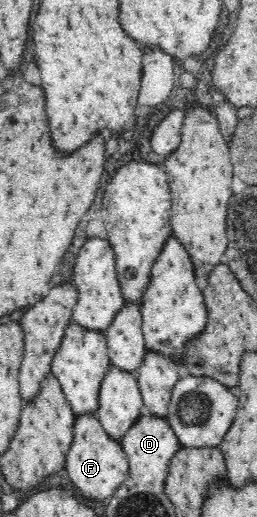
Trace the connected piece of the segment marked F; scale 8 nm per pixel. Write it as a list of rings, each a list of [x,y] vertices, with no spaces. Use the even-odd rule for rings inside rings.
[[[84,412],[76,416],[73,425],[73,441],[66,454],[64,468],[72,484],[86,497],[104,499],[124,483],[129,476],[129,460],[121,441],[112,438],[102,426],[94,412]]]

